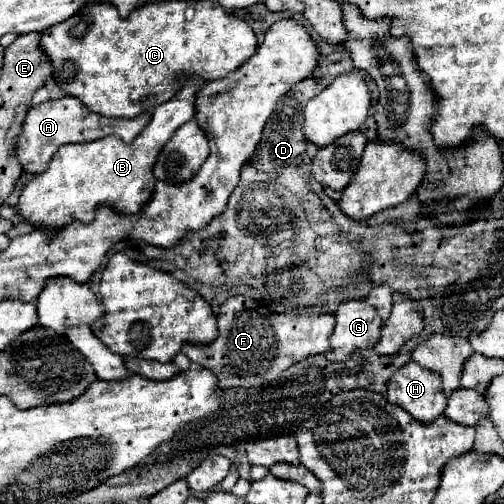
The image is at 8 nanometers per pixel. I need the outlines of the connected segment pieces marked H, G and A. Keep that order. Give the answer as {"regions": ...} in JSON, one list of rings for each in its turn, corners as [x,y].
{"regions":[[[[408,362],[392,374],[386,400],[404,408],[422,424],[430,424],[442,416],[448,402],[446,394],[440,390],[438,374],[416,362]]],[[[350,300],[340,304],[336,312],[336,328],[330,336],[332,350],[324,354],[326,360],[344,362],[348,360],[348,356],[352,356],[352,352],[358,352],[360,348],[372,348],[380,340],[380,326],[382,326],[382,320],[376,314],[376,308],[372,308],[366,300]]],[[[64,96],[60,100],[48,100],[44,104],[28,110],[24,126],[22,126],[22,134],[18,138],[16,156],[18,156],[24,172],[40,174],[40,172],[44,172],[44,168],[48,168],[48,160],[52,160],[52,156],[56,154],[56,150],[60,146],[92,142],[92,140],[100,140],[110,134],[114,134],[114,136],[122,138],[126,144],[130,144],[144,130],[148,120],[150,120],[150,112],[140,114],[136,118],[128,118],[128,120],[126,118],[106,118],[106,116],[92,112],[84,102],[80,102],[72,96]]]]}

